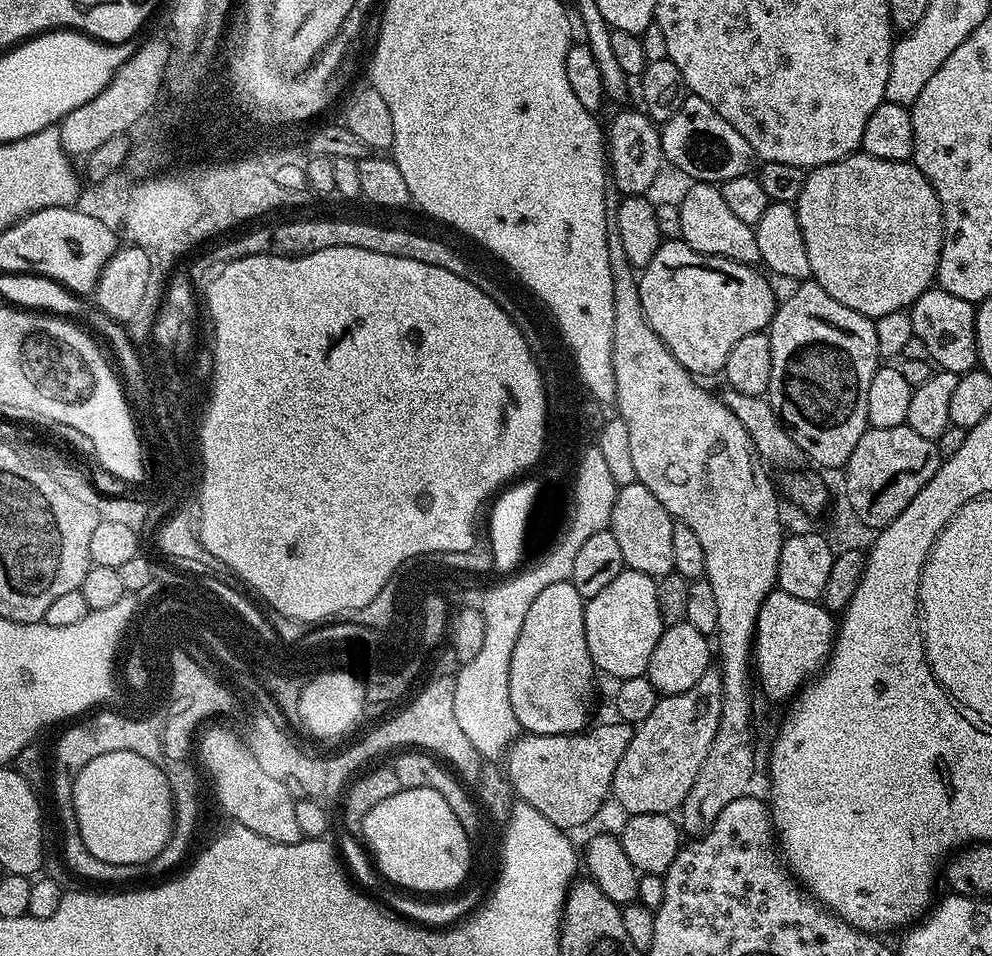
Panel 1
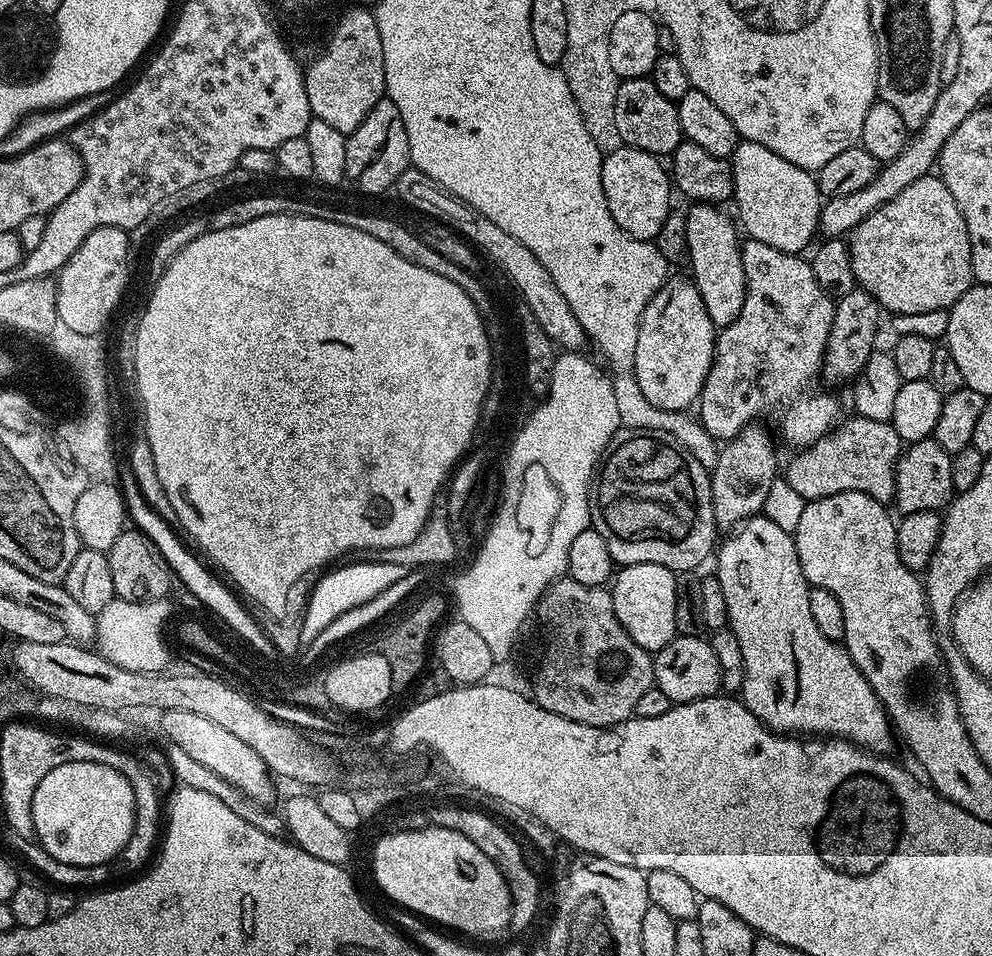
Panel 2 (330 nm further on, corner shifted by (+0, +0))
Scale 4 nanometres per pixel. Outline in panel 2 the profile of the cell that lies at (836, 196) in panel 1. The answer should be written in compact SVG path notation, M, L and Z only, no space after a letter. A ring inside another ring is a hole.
M936 174L918 178L918 182L906 186L906 190L898 194L898 198L890 198L886 206L874 210L870 218L863 220L851 232L846 243L857 285L866 289L888 314L901 316L930 314L930 310L947 310L974 283L966 218L962 218L962 210L958 210L954 194L946 190L943 180Z

